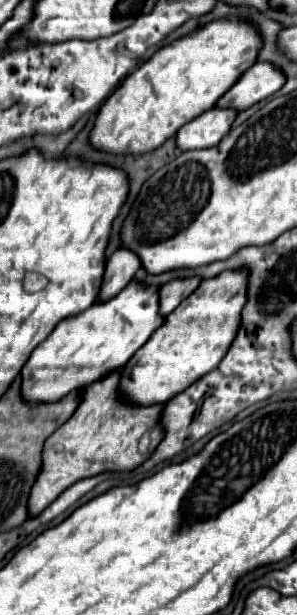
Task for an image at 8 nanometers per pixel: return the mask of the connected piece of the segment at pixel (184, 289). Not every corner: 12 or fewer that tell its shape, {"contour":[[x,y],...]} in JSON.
{"contour":[[200,276],[174,278],[160,288],[162,314],[190,296]]}

